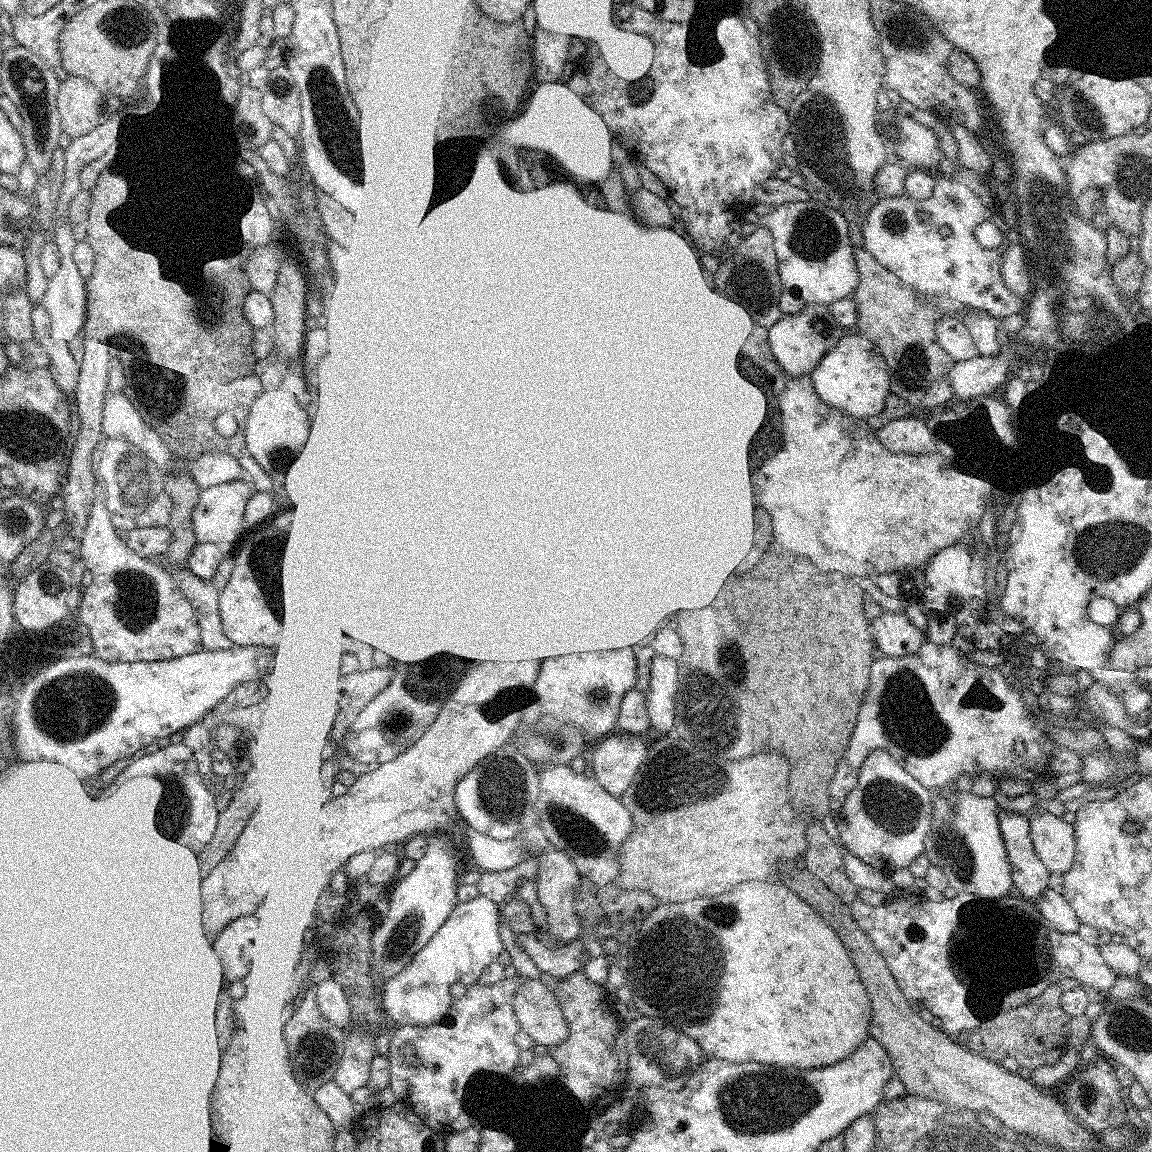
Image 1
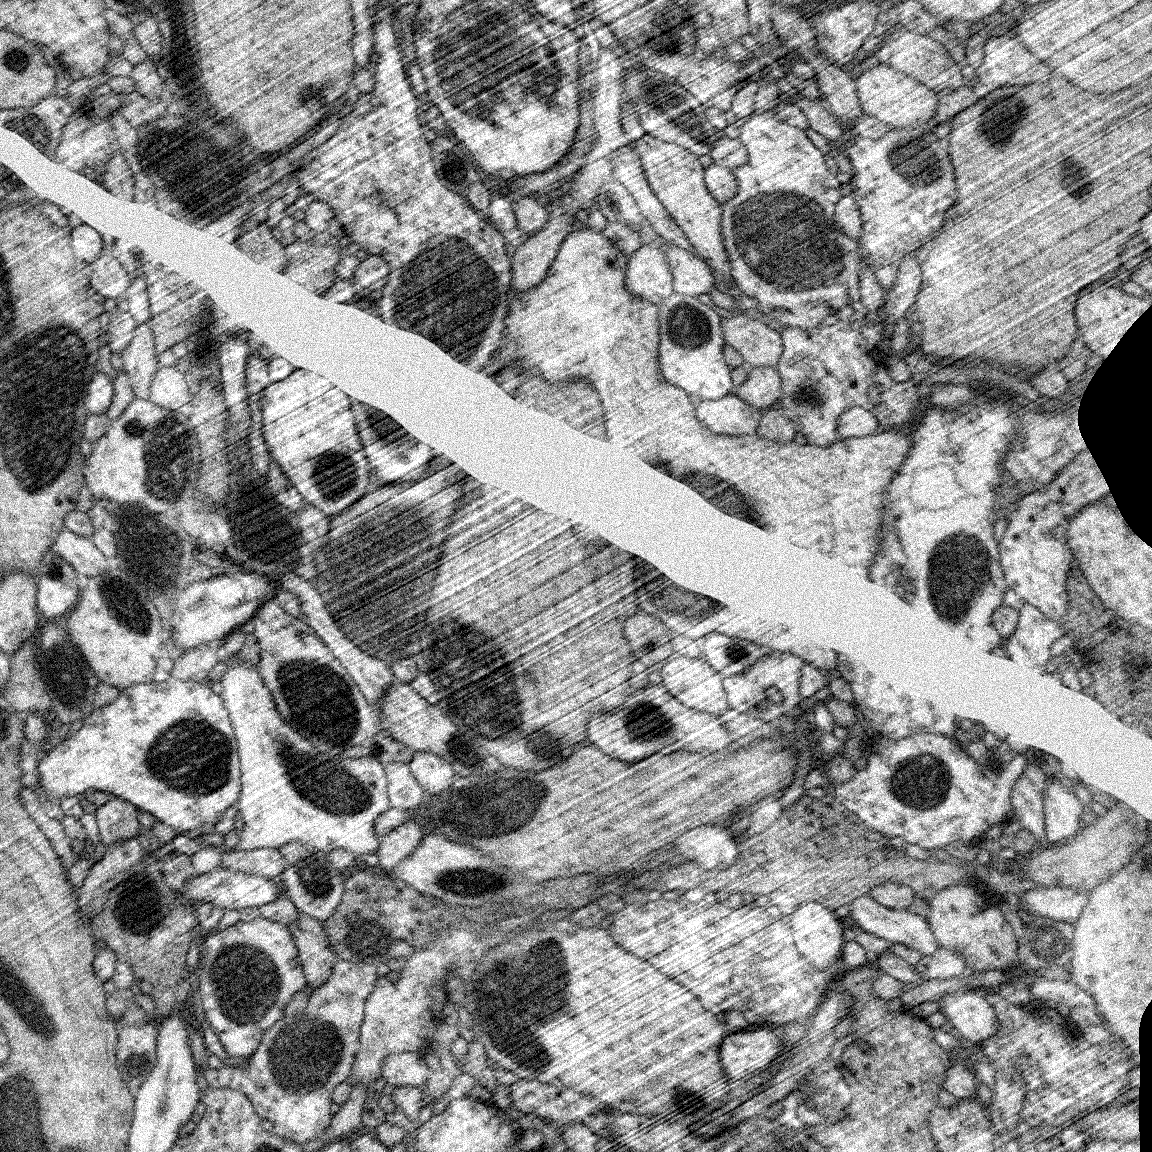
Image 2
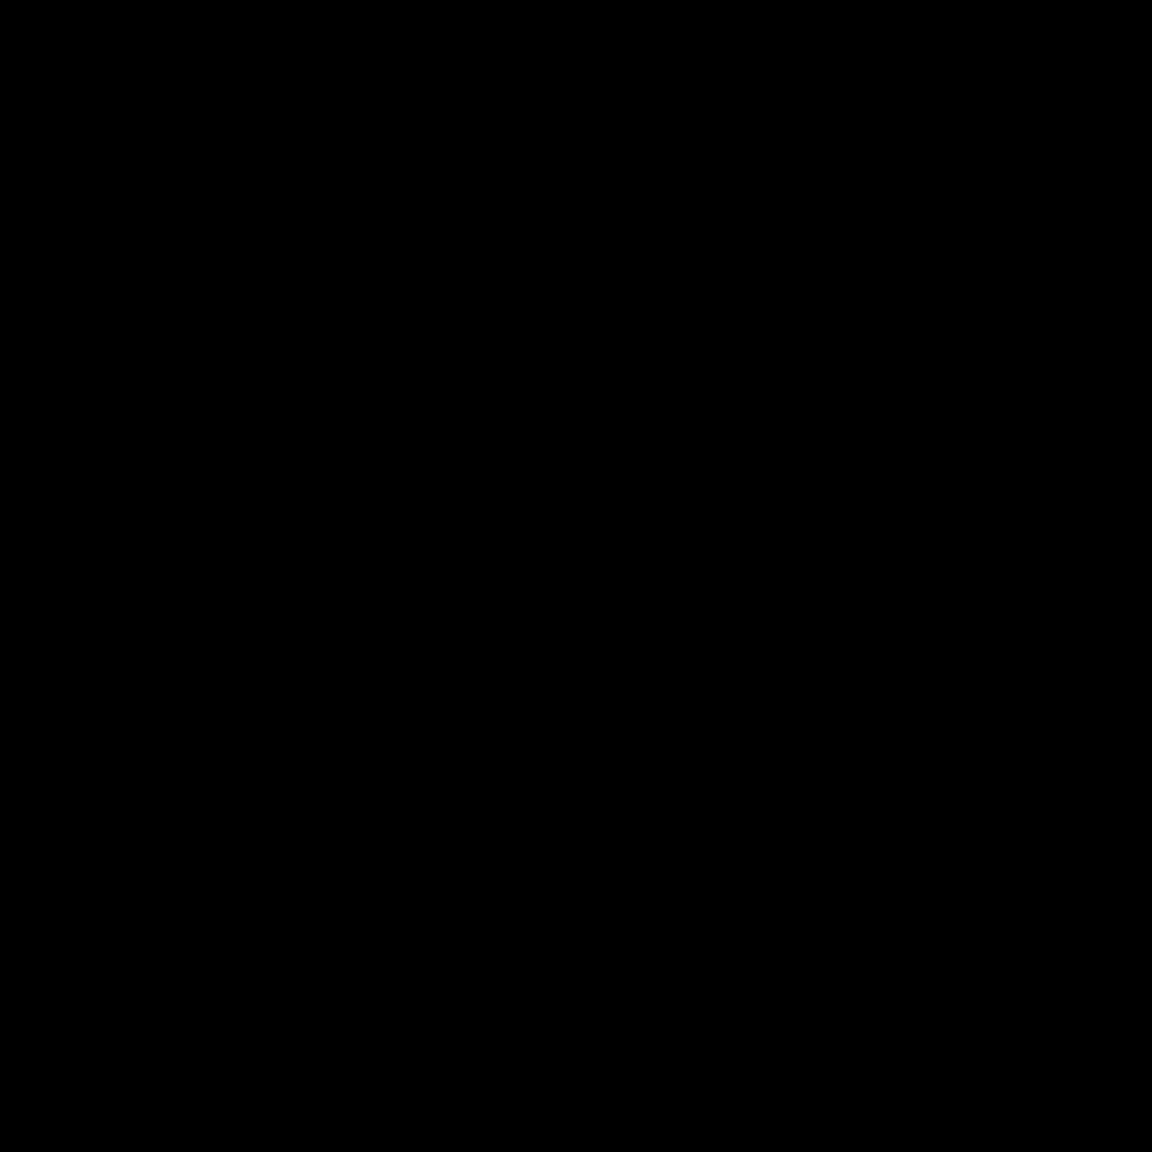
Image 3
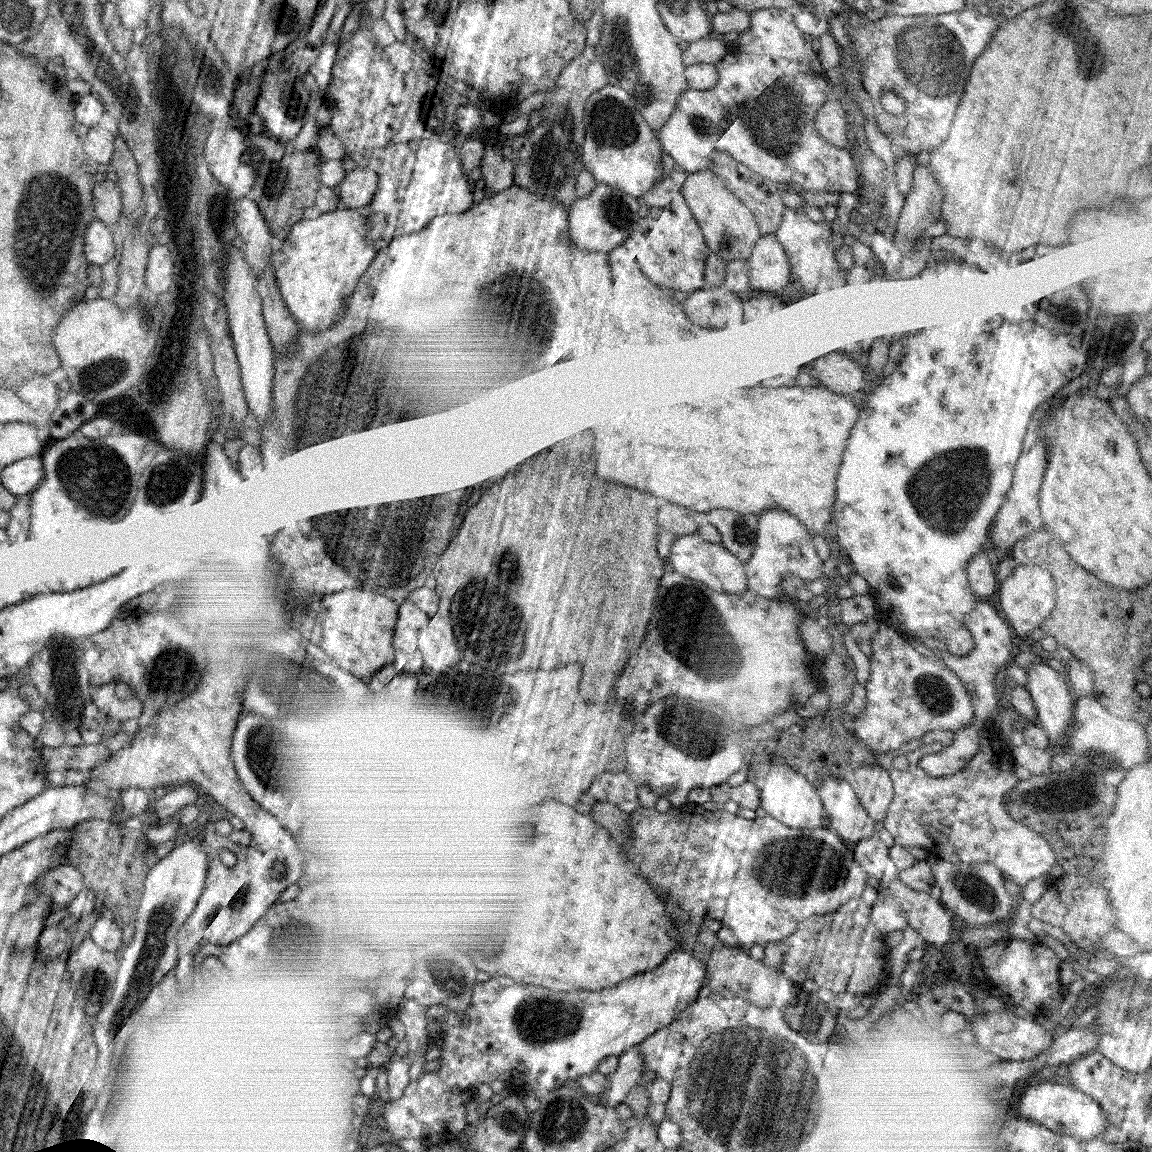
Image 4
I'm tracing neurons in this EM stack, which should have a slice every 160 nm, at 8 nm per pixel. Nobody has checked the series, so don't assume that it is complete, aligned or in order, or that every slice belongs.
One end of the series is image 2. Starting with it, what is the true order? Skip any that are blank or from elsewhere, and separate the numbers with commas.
2, 4, 1

